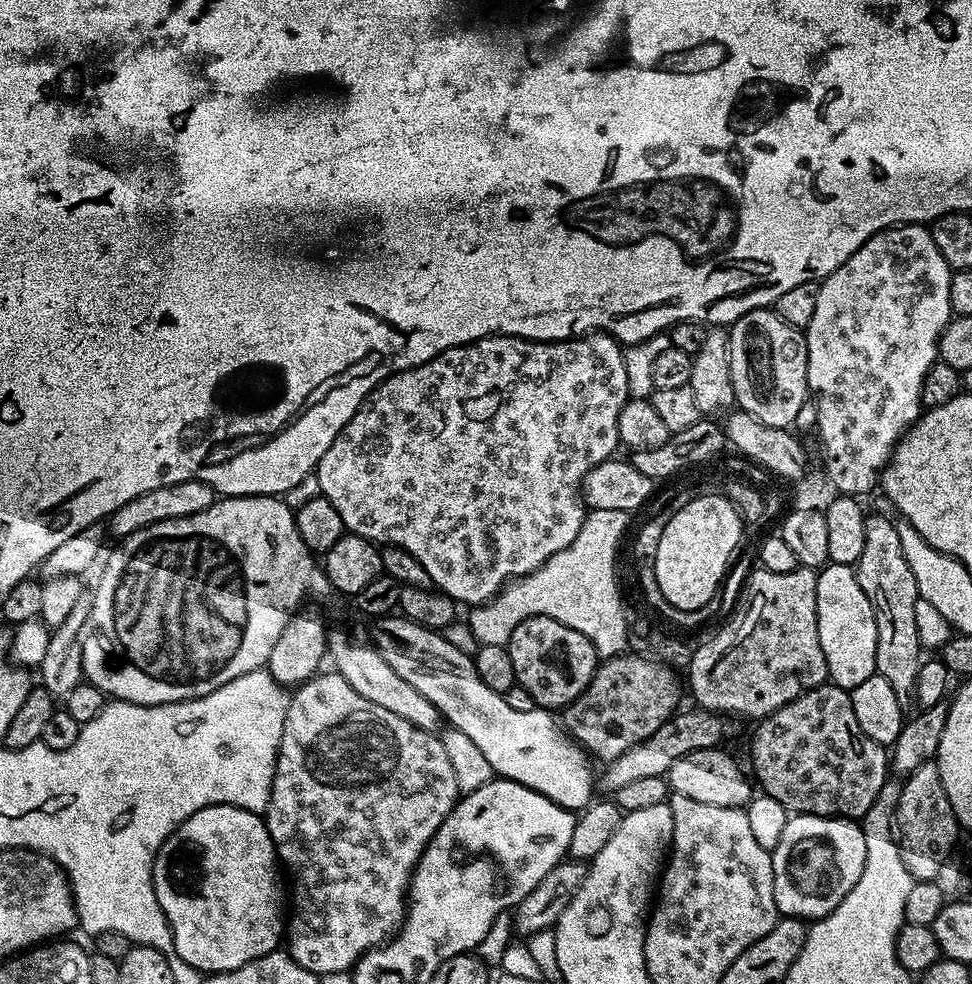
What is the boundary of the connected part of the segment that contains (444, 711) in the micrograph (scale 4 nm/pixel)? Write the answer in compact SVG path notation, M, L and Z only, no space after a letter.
M389 614L377 619L375 624L376 633L373 634L371 643L382 658L386 658L386 663L394 669L394 674L410 682L410 686L414 686L414 690L418 690L422 698L430 698L430 702L434 702L434 706L440 711L441 717L451 727L466 734L466 738L470 738L470 742L474 742L478 750L482 750L486 762L490 762L497 777L518 782L569 810L584 810L593 803L594 772L592 776L592 768L588 765L589 753L577 744L571 735L566 734L557 717L555 720L552 717L555 715L549 709L538 706L530 710L530 714L511 709L503 692L490 690L490 686L486 686L486 682L478 678L475 659L469 653L458 650L458 646L451 644L447 635L439 631L423 628L421 624L405 620L399 614Z

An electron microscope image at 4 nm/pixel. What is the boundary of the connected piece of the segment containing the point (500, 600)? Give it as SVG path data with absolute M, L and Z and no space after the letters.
M591 509L582 522L582 530L578 530L578 538L566 546L566 550L558 550L558 554L551 556L543 566L534 570L528 576L521 576L519 580L504 585L486 604L473 607L466 617L468 628L474 634L477 645L489 644L507 645L514 630L526 618L531 616L545 616L562 622L562 626L570 626L570 630L578 630L594 646L597 657L607 658L619 656L629 647L628 621L624 616L624 604L620 601L620 592L616 589L616 547L620 539L629 531L630 526L624 523L622 510Z

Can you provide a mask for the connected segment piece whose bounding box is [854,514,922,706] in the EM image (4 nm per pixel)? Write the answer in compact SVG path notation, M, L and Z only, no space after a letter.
M872 514L865 515L864 521L866 543L862 546L862 558L858 558L854 567L858 586L862 586L862 594L870 598L874 622L878 626L876 675L886 678L894 694L898 694L898 702L908 706L916 698L918 670L922 663L918 625L914 618L914 606L920 601L920 591L914 582L914 573L906 562L906 554L902 554L902 542L898 542L896 524L884 516Z

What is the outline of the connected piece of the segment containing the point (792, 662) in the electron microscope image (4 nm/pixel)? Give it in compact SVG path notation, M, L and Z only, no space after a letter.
M803 566L786 574L774 574L762 567L755 571L749 574L741 590L732 617L705 644L692 648L692 659L686 669L686 688L692 691L693 698L700 703L697 705L705 712L719 712L729 718L749 716L752 722L759 722L809 688L825 683L828 667L822 642L818 642L817 573Z

